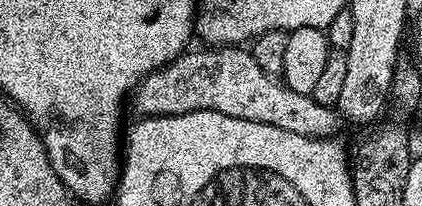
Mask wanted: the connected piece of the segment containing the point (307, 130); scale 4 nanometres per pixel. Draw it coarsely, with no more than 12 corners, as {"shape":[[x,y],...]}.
{"shape":[[247,48],[181,53],[137,83],[137,118],[218,111],[337,136],[333,106]]}

